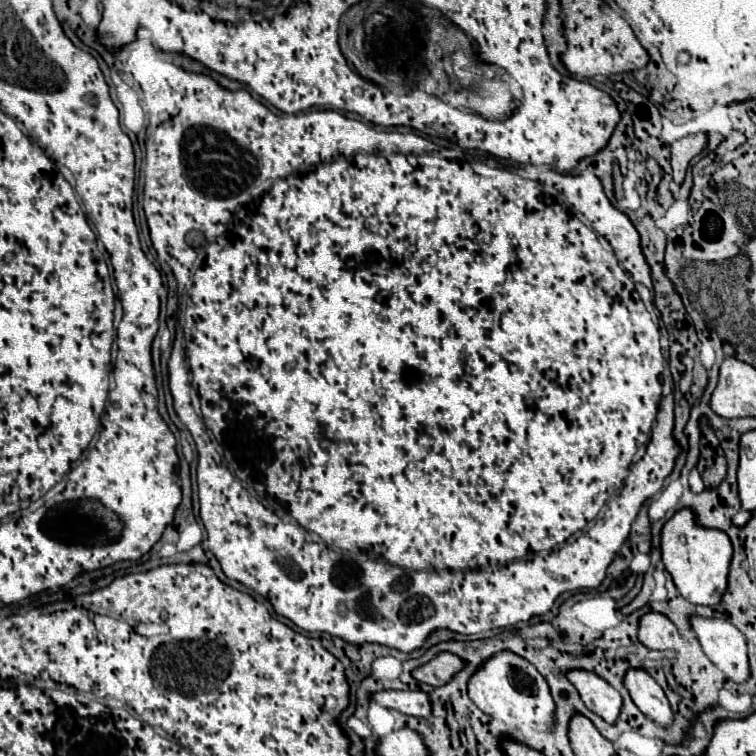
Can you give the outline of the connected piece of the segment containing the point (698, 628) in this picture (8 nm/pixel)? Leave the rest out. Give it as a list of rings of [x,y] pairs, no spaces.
[[[692,616],[690,626],[704,650],[704,654],[734,682],[744,682],[750,676],[746,658],[744,634],[720,618]]]

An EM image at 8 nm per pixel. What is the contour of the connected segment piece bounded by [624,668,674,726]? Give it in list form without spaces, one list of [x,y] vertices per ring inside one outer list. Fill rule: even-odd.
[[[628,668],[624,674],[624,686],[628,688],[634,704],[652,718],[658,726],[672,724],[672,710],[666,700],[664,690],[656,684],[656,680],[642,668]]]

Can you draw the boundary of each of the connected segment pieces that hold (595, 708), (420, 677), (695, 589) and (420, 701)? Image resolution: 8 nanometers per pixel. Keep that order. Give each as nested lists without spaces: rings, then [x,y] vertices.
[[[568,670],[566,678],[578,690],[588,710],[602,716],[610,724],[616,722],[622,708],[622,696],[618,690],[614,690],[604,678],[588,670]]]
[[[440,652],[436,654],[430,662],[418,666],[412,670],[412,676],[418,682],[430,684],[430,686],[442,686],[446,684],[456,670],[462,668],[462,660],[456,654],[450,652]]]
[[[690,508],[678,510],[662,528],[660,534],[662,562],[670,572],[678,592],[692,604],[714,606],[726,590],[726,576],[732,558],[730,538],[722,530],[696,524],[696,514]]]
[[[380,690],[372,694],[372,702],[394,708],[408,716],[428,716],[430,714],[430,700],[424,692],[418,690]]]

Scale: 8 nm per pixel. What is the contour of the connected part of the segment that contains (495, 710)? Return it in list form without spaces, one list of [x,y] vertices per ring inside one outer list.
[[[510,650],[492,654],[480,664],[480,668],[468,678],[468,696],[482,712],[528,734],[554,724],[554,700],[544,676],[528,660]]]

